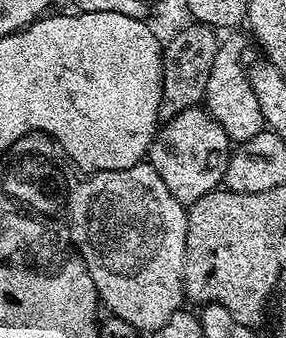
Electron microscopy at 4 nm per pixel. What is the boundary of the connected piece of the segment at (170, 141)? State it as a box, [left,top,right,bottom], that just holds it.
[149,107,232,205]

